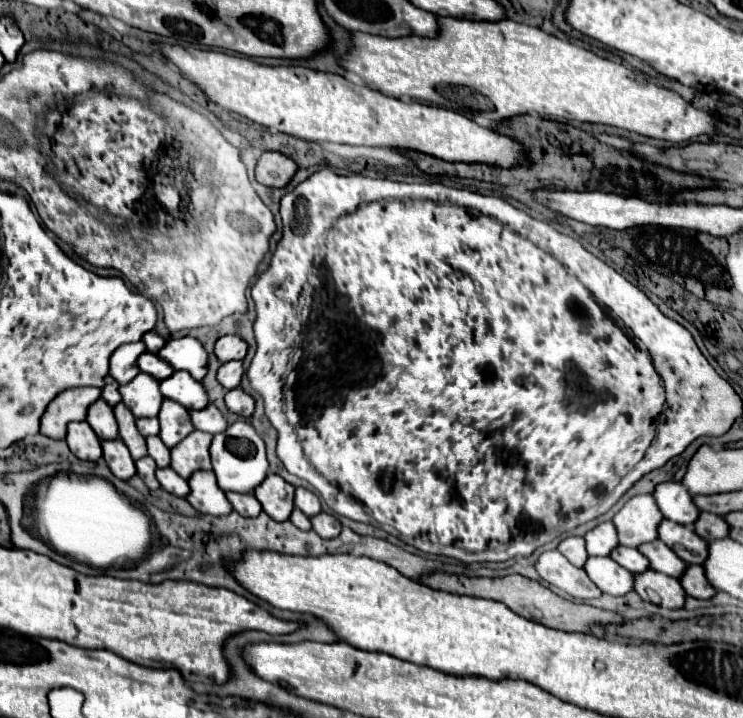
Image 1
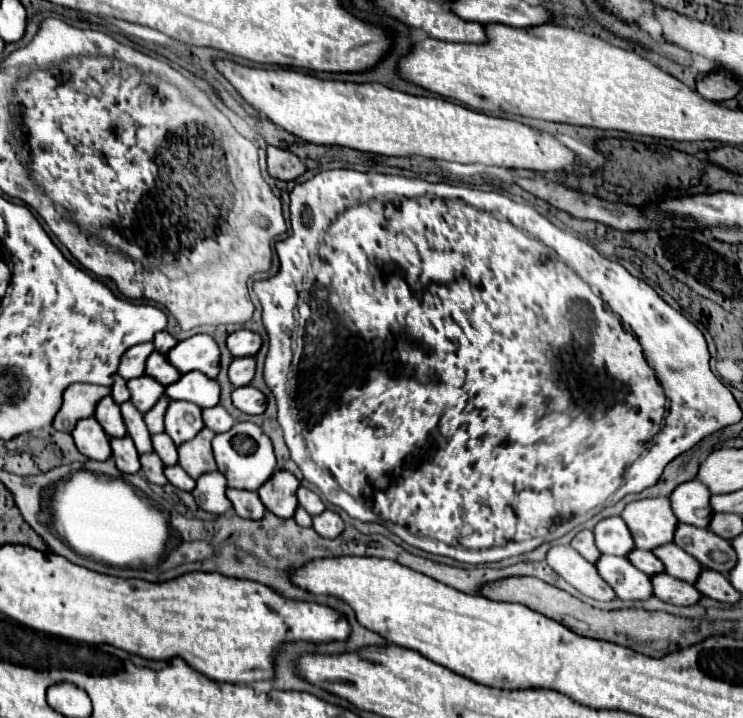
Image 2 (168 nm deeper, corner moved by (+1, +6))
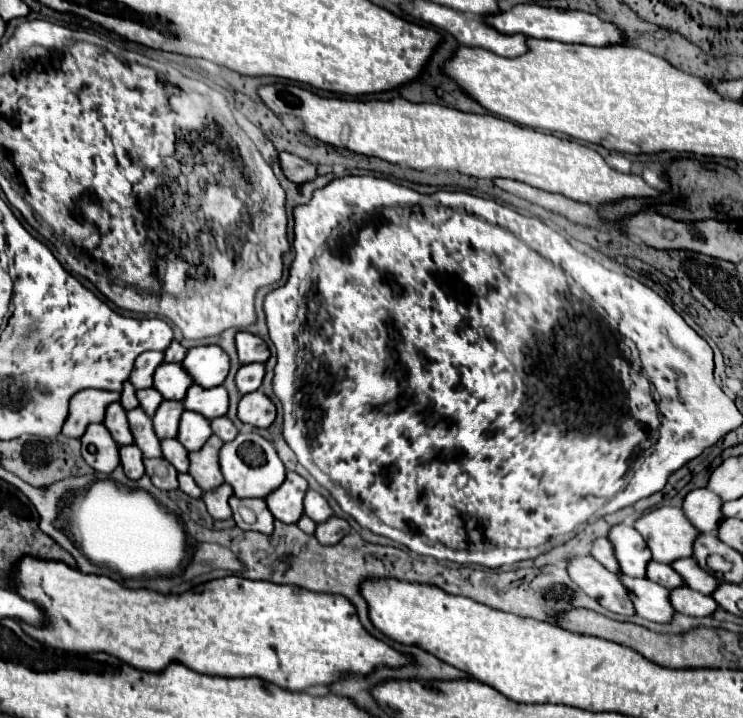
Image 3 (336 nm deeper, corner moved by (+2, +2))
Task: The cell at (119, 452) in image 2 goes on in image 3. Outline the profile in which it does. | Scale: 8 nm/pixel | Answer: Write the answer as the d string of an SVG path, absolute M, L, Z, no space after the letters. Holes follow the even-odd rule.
M137 445L121 447L119 455L121 455L121 465L125 469L125 475L133 481L141 479L145 469L143 469L143 453L137 449Z

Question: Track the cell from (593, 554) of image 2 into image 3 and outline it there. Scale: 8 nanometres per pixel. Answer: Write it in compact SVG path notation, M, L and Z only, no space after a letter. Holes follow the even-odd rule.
M599 537L599 539L593 541L591 557L597 559L605 569L609 569L609 571L613 571L613 573L619 571L619 565L617 565L617 561L615 561L615 557L613 557L613 549L611 549L607 537Z

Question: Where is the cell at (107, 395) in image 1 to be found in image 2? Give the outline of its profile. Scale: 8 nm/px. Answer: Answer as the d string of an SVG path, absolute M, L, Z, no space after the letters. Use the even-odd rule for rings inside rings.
M114 375L114 385L112 385L112 399L122 405L124 401L130 399L130 391L126 387L126 381L120 375Z

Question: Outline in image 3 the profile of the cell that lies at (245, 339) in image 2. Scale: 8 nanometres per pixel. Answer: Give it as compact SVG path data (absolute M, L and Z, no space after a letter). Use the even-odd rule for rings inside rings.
M239 331L235 335L237 343L237 353L239 353L239 363L265 363L269 359L269 349L265 341L253 333Z

